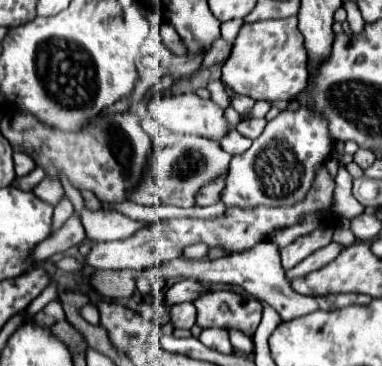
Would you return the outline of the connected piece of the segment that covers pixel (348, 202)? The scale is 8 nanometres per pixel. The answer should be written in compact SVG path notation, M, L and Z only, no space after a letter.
M342 166L336 174L336 204L334 216L351 219L364 212L364 206L352 196L352 176Z

